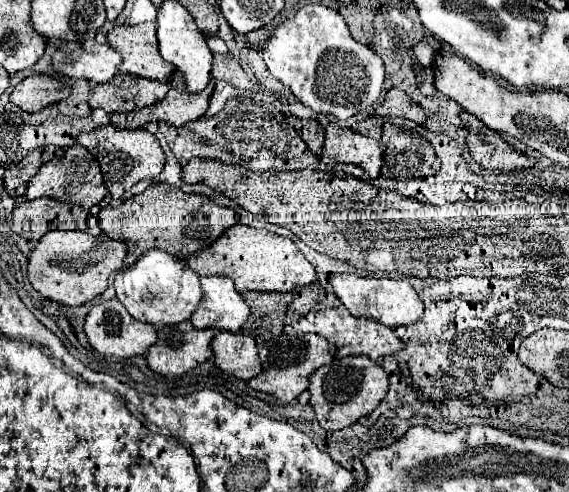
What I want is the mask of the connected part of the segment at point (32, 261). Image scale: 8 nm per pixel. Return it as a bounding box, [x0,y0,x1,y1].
[29,231,127,305]

